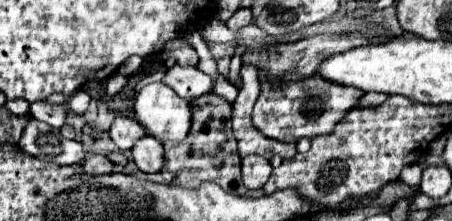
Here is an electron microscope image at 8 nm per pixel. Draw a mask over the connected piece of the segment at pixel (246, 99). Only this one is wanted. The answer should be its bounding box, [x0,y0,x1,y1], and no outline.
[233,66,295,158]

